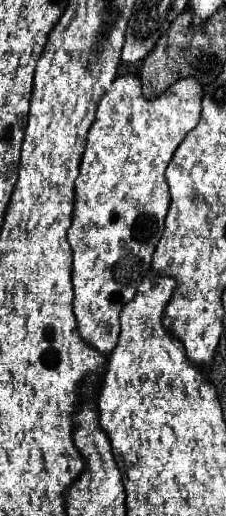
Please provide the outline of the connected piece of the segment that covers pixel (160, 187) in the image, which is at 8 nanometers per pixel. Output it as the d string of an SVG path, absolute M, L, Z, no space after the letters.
M127 73L113 81L97 107L95 121L87 135L81 173L75 181L75 211L73 225L67 237L73 249L73 311L77 317L79 335L85 343L95 347L103 355L109 355L117 345L119 313L123 305L133 299L141 279L151 269L153 251L163 235L163 221L171 199L165 169L179 143L199 123L201 99L203 87L191 77L179 79L157 99L145 99L139 75Z

